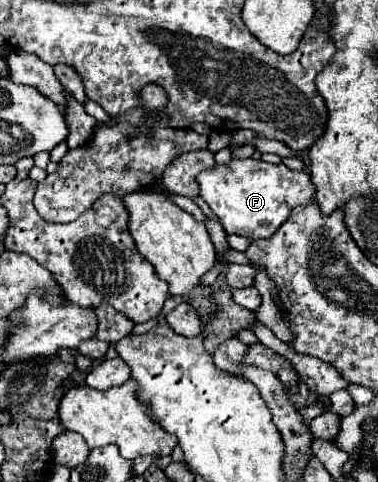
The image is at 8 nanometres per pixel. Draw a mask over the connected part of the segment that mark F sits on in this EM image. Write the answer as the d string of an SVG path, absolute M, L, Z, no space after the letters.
M232 158L226 166L214 166L196 176L200 196L206 200L210 210L216 214L226 234L238 234L248 240L270 238L280 224L286 222L292 206L312 202L316 188L306 172L290 170L284 164L268 164L254 158Z

